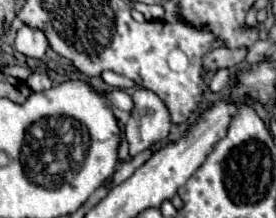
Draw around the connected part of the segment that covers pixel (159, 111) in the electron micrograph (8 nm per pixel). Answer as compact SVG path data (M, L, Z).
M147 88L135 90L133 92L133 102L135 102L135 106L131 110L131 118L125 124L125 136L127 136L127 142L129 142L129 154L137 156L145 148L149 148L153 142L159 142L159 140L167 138L169 128L171 128L171 116L169 116L169 110L167 110L165 102L155 92L151 92Z

